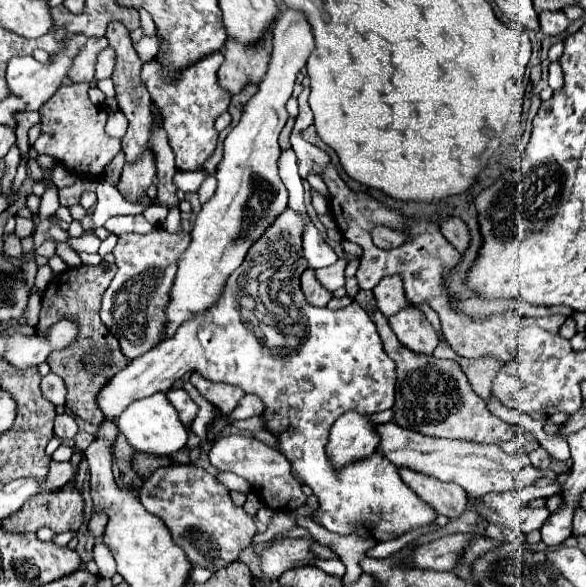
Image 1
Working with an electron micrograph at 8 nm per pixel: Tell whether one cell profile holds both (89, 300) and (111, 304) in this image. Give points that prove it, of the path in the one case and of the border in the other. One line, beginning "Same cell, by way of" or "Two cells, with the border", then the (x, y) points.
Two cells, with the border (115, 263), (117, 272), (106, 293), (103, 295), (99, 315), (106, 328), (114, 335), (114, 338), (118, 339), (122, 354), (131, 361)

